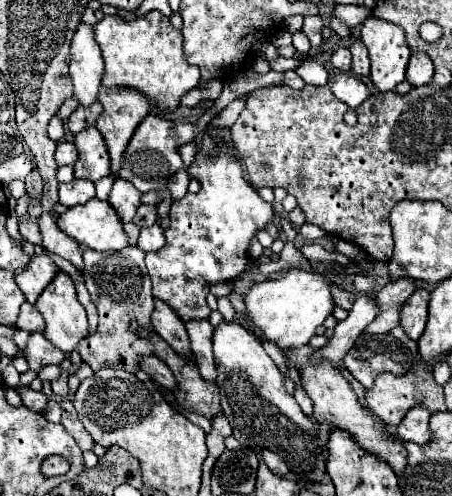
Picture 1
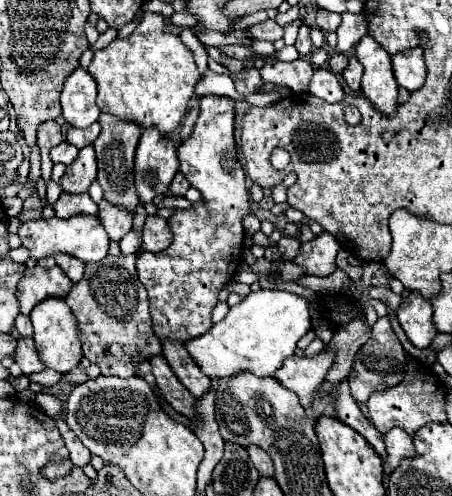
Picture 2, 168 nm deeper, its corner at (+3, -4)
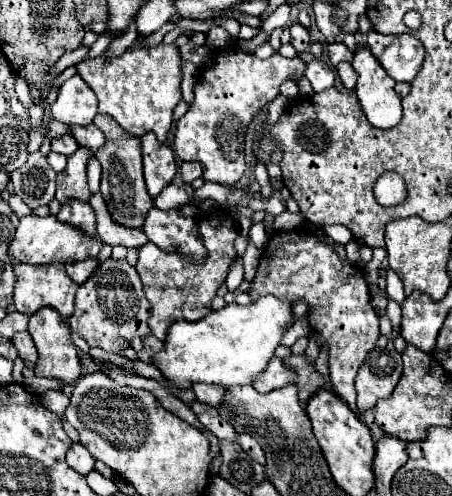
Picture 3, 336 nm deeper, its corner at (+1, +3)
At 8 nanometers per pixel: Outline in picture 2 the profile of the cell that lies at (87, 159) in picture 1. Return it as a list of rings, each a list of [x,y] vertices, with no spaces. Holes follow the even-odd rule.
[[[88,145],[80,149],[74,163],[66,167],[66,173],[60,179],[60,187],[64,193],[72,193],[72,195],[86,193],[92,181],[96,181],[96,155],[94,155],[94,147]]]

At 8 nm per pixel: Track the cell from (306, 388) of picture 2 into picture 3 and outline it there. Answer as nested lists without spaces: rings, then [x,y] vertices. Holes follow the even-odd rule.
[[[274,356],[274,360],[270,360],[266,372],[262,372],[262,376],[258,376],[258,380],[252,384],[258,392],[270,392],[270,390],[276,390],[276,388],[284,388],[288,384],[294,384],[296,382],[296,370],[286,366],[282,358]]]

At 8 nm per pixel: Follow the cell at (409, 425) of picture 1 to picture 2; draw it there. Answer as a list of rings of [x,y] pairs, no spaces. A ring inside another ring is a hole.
[[[394,427],[392,431],[388,431],[384,435],[384,443],[386,443],[386,453],[388,453],[388,457],[384,459],[384,475],[388,477],[390,471],[396,469],[402,459],[412,457],[416,451],[412,445],[412,437],[400,427]]]

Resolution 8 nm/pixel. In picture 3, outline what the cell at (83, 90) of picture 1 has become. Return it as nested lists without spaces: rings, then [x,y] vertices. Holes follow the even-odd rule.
[[[76,74],[60,86],[58,98],[50,106],[50,112],[56,120],[68,126],[86,126],[94,120],[98,112],[98,100],[94,92],[88,88],[88,84]]]

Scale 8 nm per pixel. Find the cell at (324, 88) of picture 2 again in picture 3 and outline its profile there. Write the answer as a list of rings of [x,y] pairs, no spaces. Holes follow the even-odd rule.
[[[310,60],[306,64],[304,76],[310,80],[314,92],[322,92],[322,90],[328,90],[334,86],[334,70],[320,60]]]

